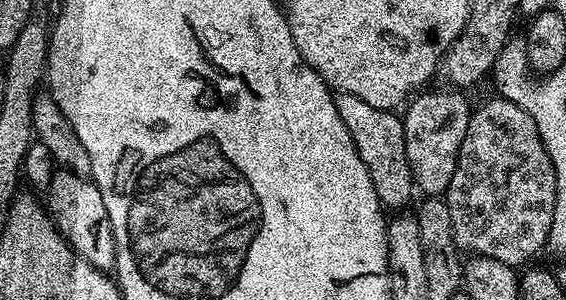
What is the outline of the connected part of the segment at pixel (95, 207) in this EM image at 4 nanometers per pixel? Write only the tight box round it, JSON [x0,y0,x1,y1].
[46,169,116,272]

